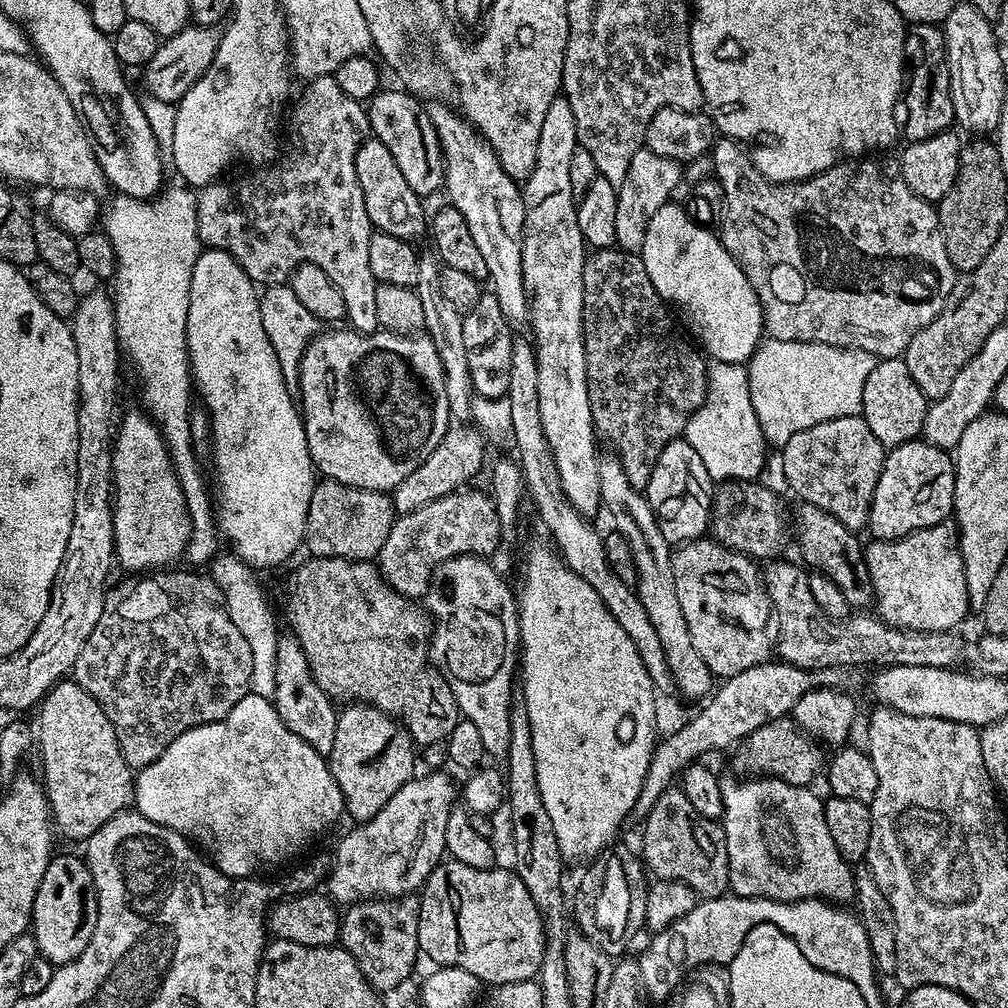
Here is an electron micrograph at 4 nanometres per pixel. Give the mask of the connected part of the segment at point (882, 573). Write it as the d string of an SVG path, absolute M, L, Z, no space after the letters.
M951 523L936 524L895 540L873 539L871 543L866 548L866 559L872 579L874 608L885 624L907 628L910 632L947 632L955 629L955 624L970 612L958 532Z

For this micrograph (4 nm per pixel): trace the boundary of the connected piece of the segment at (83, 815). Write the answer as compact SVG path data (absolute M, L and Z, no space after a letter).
M65 678L53 684L39 705L38 711L40 711L38 748L40 744L40 756L44 759L42 787L48 798L51 819L59 835L61 832L72 840L87 842L95 832L102 830L102 826L106 826L106 822L120 815L133 803L133 769L128 767L126 758L122 756L120 743L110 718L106 718L99 702L81 684L76 683L75 679Z

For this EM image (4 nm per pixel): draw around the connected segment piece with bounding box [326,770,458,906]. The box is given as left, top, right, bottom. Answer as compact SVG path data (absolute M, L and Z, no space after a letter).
M432 770L429 776L409 780L374 819L356 826L337 846L336 869L331 869L326 880L327 895L337 905L359 904L365 898L407 896L428 879L445 855L446 824L458 800L458 788L446 773Z

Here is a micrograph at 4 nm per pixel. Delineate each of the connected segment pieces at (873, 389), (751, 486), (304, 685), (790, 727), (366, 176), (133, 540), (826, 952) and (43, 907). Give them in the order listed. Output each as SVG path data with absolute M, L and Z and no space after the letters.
M884 358L877 362L874 370L870 370L870 378L866 378L860 412L870 430L874 430L874 438L878 438L878 442L886 446L895 446L915 440L923 433L929 403L922 390L918 390L914 378L910 376L904 359Z
M726 480L712 498L710 532L725 548L735 548L760 562L777 559L790 544L790 520L784 517L781 497L765 484L751 480Z
M291 634L281 635L276 641L274 682L276 683L274 703L278 718L282 718L286 727L294 734L298 734L302 742L306 742L315 752L326 758L334 746L338 708L332 697L324 693L322 686L318 686L302 646Z
M771 720L754 730L739 745L740 764L748 774L774 774L775 779L793 784L795 788L811 785L816 775L825 767L825 757L820 757L821 745L813 742L800 731L795 720Z
M375 138L365 139L356 151L356 173L358 186L362 186L362 198L366 202L366 214L370 218L373 229L397 236L409 242L415 241L415 236L425 235L426 212L422 205L422 197L410 190L402 170L394 162L390 150Z
M140 412L130 413L121 424L119 421L112 449L112 487L114 489L112 521L116 539L114 556L119 567L121 564L132 572L140 572L136 574L160 570L171 565L168 564L171 560L176 560L179 556L181 559L185 555L188 540L192 536L192 519L188 516L186 498L182 494L180 479L176 477L176 469L172 467L172 455L168 453L164 435L157 428L151 415Z
M732 894L727 898L701 899L690 914L678 918L678 922L651 937L652 945L645 950L644 956L639 957L640 979L648 989L649 997L656 1002L662 999L660 974L664 976L668 966L676 964L676 958L680 962L690 950L696 950L690 946L702 946L702 958L714 956L718 958L718 966L728 966L738 954L746 934L760 923L773 923L807 956L812 956L812 960L824 960L824 964L844 964L844 972L868 972L868 968L860 968L856 960L848 960L848 956L868 956L871 952L864 930L839 907L823 900L797 900L781 904L778 900L741 898Z
M53 855L46 866L46 874L42 874L42 882L38 886L38 894L32 907L31 935L36 937L36 947L39 955L44 956L57 966L76 960L86 950L90 938L94 934L94 926L98 922L98 902L96 887L87 863L76 856Z

